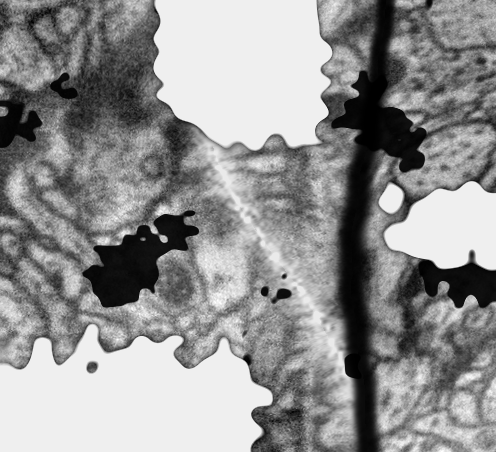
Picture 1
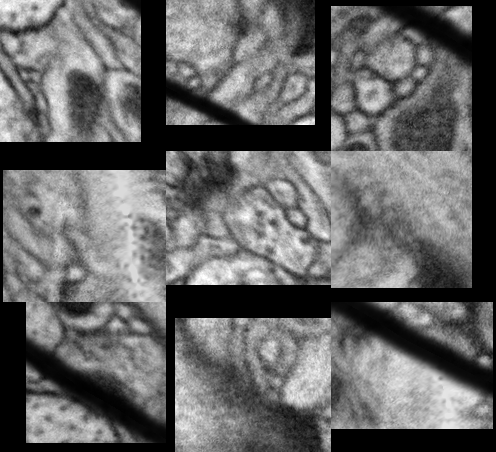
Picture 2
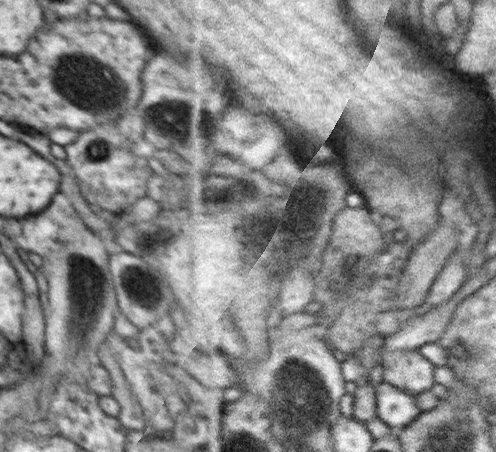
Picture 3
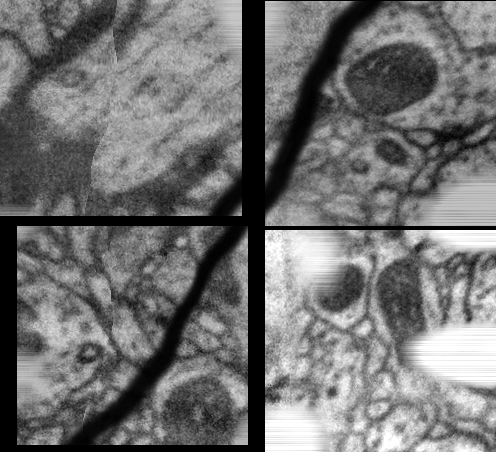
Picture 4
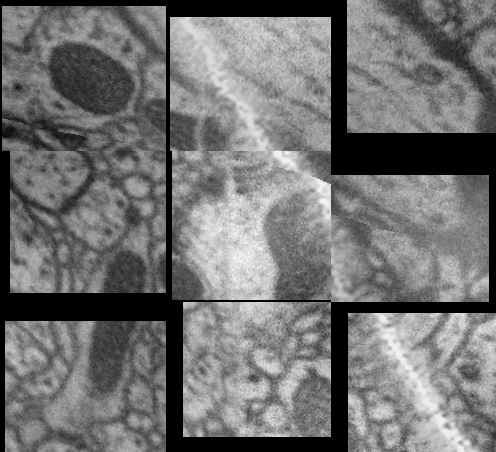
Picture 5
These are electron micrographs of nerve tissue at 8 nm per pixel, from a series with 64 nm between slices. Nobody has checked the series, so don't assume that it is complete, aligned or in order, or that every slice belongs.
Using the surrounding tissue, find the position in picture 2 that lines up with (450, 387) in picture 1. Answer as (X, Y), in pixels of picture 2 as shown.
(194, 214)

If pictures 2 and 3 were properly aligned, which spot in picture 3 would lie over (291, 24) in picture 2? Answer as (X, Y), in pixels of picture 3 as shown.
(495, 179)

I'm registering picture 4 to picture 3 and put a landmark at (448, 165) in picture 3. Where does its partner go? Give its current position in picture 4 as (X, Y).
(64, 154)

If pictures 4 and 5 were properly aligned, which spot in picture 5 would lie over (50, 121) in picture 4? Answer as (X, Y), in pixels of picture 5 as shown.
(450, 118)

